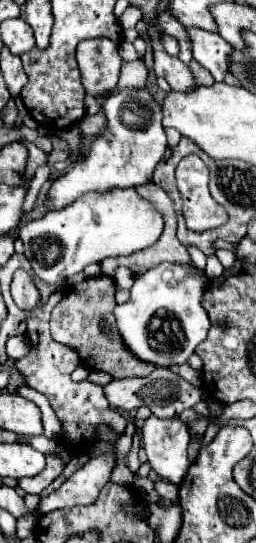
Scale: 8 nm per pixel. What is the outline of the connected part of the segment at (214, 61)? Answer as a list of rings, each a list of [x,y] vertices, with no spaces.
[[[198,27],[188,29],[188,37],[192,43],[192,57],[212,73],[216,81],[224,79],[224,73],[228,71],[226,57],[232,51],[230,43],[226,43],[218,33],[204,31]]]

